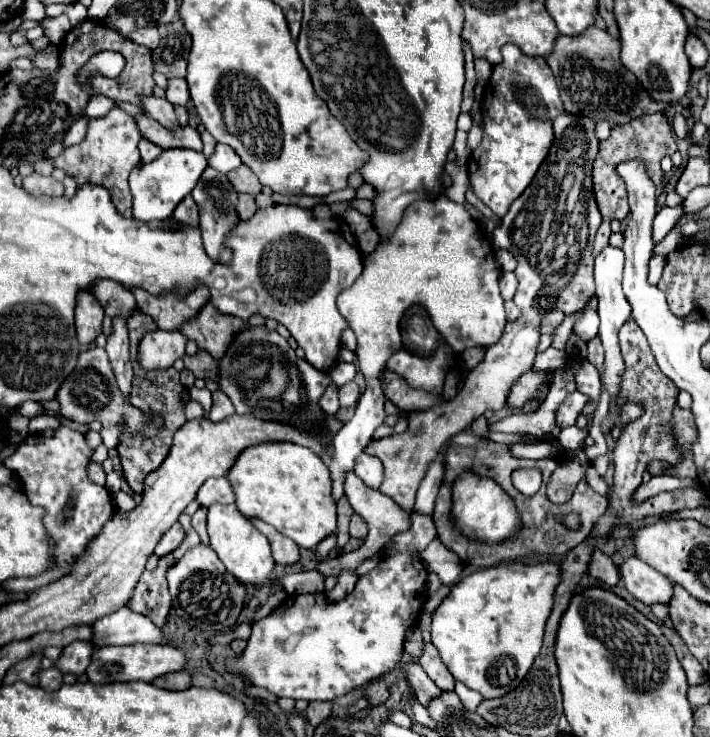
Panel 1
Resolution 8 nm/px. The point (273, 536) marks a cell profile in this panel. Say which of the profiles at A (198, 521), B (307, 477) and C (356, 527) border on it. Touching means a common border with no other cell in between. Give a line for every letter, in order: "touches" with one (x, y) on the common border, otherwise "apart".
A: apart
B: touches (277, 530)
C: apart

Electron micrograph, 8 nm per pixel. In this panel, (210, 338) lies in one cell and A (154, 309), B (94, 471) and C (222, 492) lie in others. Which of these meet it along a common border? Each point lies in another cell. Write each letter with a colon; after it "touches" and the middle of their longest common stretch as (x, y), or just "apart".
A: touches (193, 317)
B: apart
C: apart

